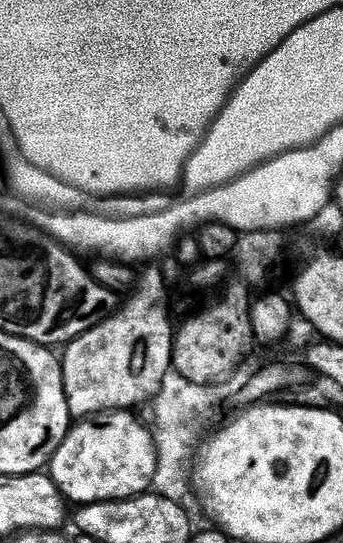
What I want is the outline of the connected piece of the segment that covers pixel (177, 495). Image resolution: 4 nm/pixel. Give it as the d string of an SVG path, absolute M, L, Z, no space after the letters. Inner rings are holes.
M245 366L238 367L237 371L226 376L219 384L196 384L187 382L179 373L170 370L163 378L156 396L151 401L153 407L153 424L151 431L153 434L153 445L157 448L157 469L153 484L161 484L165 488L165 497L178 502L183 501L184 505L194 505L197 497L187 495L187 481L191 476L191 453L193 448L193 432L201 428L201 423L213 412L213 407L220 400L229 400L240 397L241 391L251 379L251 372ZM189 451L190 456L189 456ZM185 488L185 492L184 492Z

